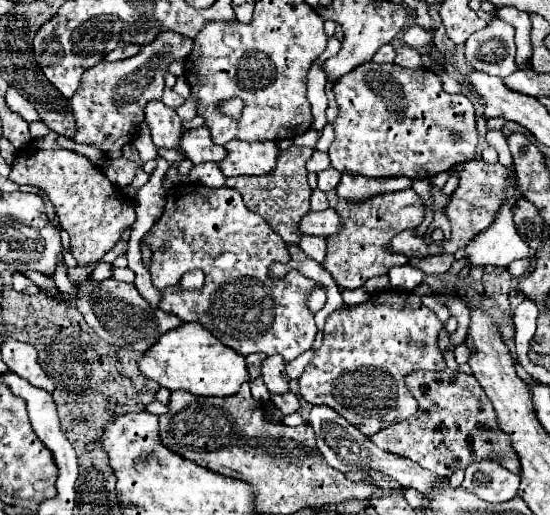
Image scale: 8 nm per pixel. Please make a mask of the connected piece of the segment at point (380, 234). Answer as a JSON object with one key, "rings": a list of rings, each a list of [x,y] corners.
{"rings":[[[403,190],[395,194],[375,196],[375,200],[367,200],[367,204],[359,204],[359,208],[343,208],[343,216],[347,216],[347,228],[339,236],[329,236],[327,244],[327,260],[323,266],[331,272],[333,280],[339,288],[361,288],[369,278],[389,274],[393,266],[407,264],[409,259],[402,254],[393,254],[389,250],[389,242],[403,230],[417,228],[425,218],[423,198],[413,190]]]}

